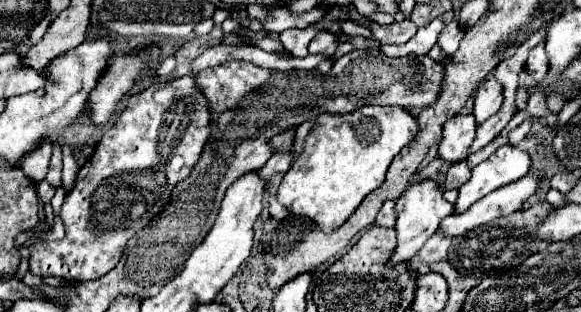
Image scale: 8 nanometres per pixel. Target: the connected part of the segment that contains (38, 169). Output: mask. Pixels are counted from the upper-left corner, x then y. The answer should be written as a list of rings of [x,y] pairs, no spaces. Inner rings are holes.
[[[44,141],[38,149],[34,149],[32,153],[28,153],[22,161],[20,161],[20,169],[26,171],[28,177],[32,177],[36,183],[44,181],[46,173],[48,173],[48,165],[50,165],[50,155],[52,155],[52,141]]]

